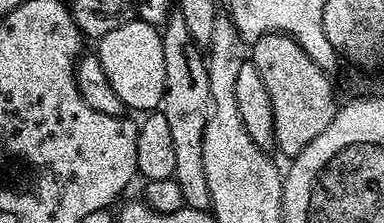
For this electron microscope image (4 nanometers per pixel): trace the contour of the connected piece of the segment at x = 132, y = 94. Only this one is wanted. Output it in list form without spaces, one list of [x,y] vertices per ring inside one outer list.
[[[133,19],[122,27],[114,27],[106,36],[99,38],[98,56],[110,87],[129,110],[156,111],[161,108],[166,87],[166,59],[162,53],[162,33],[157,26]]]

